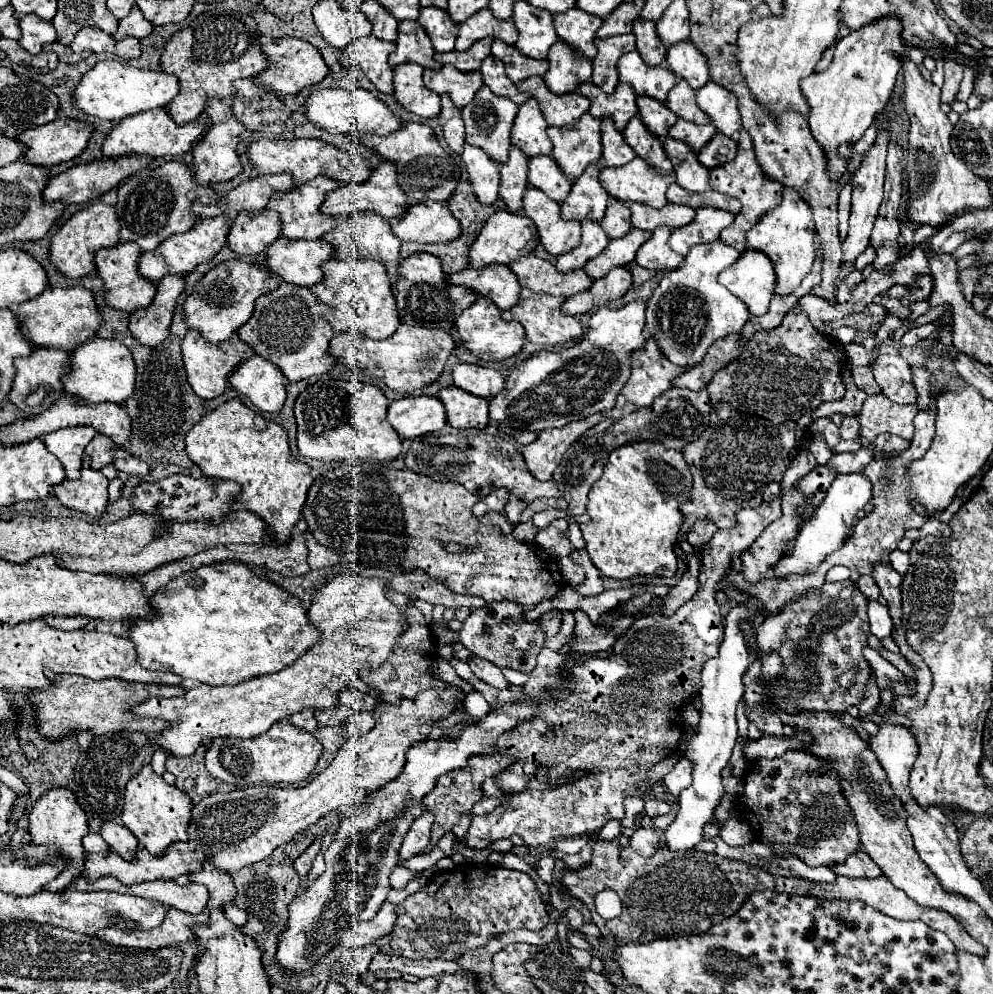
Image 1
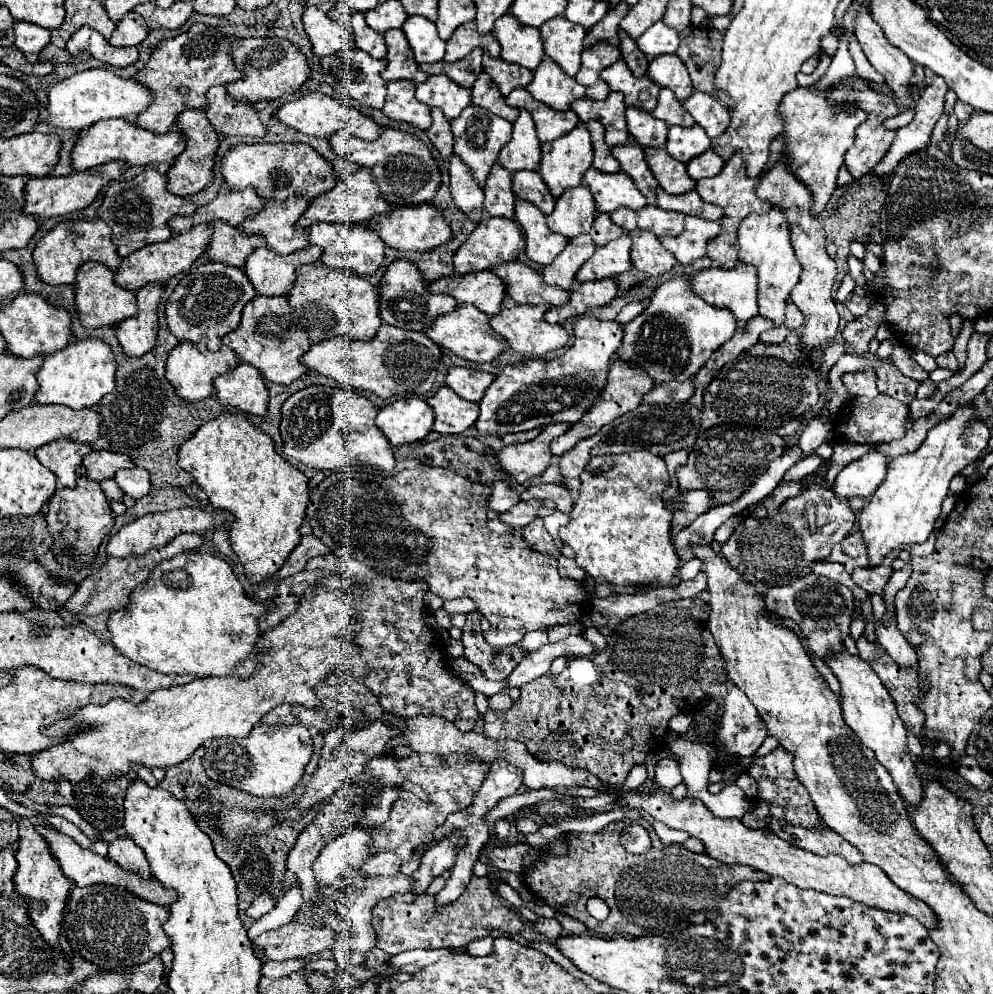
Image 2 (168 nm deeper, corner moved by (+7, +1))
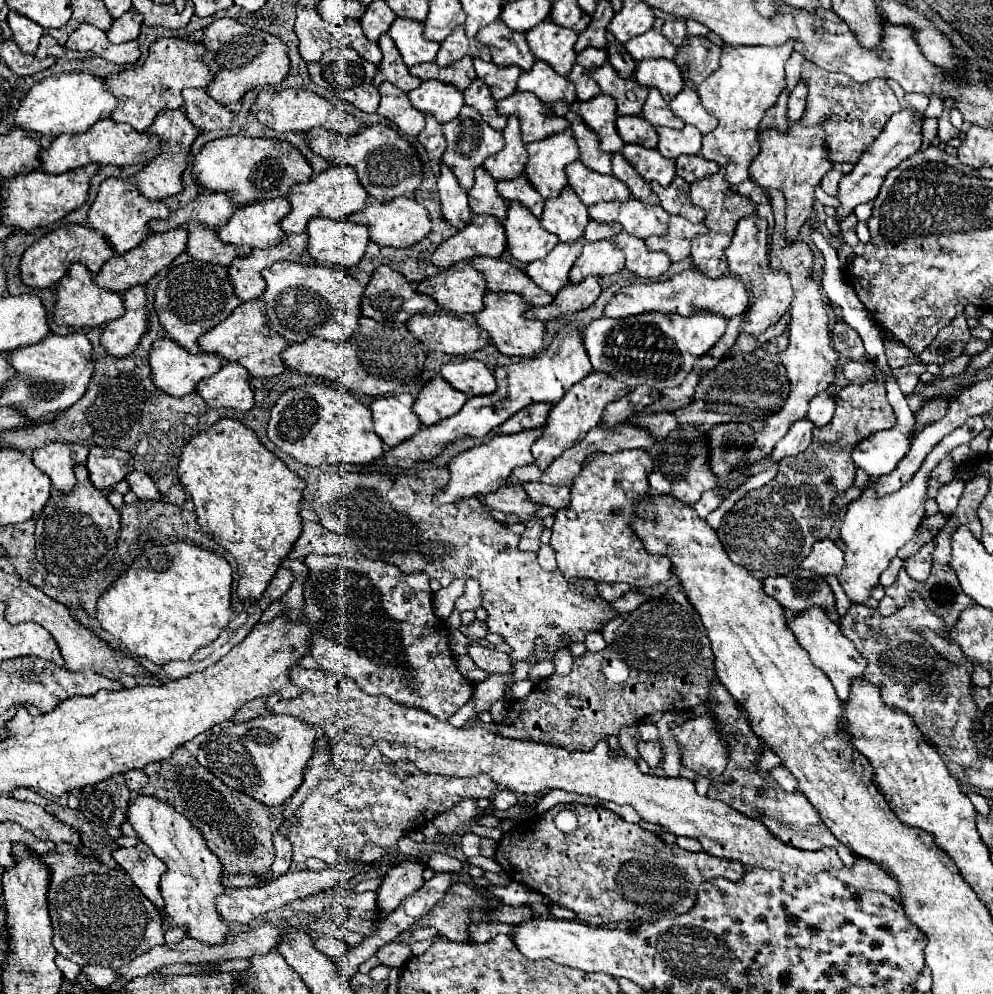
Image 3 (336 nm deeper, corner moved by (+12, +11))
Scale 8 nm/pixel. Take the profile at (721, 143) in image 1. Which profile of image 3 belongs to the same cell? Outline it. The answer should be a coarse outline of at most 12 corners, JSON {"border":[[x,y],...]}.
{"border":[[702,154],[676,160],[676,174],[690,184],[718,170]]}

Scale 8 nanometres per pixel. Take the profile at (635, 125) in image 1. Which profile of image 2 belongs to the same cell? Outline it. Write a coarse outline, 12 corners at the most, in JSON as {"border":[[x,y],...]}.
{"border":[[637,142],[611,154],[647,204],[655,206],[657,180]]}

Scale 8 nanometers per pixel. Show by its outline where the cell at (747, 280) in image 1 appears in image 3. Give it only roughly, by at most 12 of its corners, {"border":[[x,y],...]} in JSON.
{"border":[[688,268],[670,280],[624,286],[606,316],[658,310],[746,312],[740,278]]}

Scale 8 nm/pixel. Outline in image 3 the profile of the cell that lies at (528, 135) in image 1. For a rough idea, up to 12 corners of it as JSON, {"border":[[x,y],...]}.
{"border":[[518,118],[502,130],[504,150],[484,168],[496,180],[516,178],[528,162]]}

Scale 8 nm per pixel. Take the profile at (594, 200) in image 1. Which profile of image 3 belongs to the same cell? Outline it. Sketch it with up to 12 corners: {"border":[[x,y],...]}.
{"border":[[566,186],[546,200],[542,228],[560,242],[576,242],[590,216]]}

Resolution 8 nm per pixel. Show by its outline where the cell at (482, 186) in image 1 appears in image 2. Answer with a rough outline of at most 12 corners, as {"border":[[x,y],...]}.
{"border":[[459,156],[449,158],[449,190],[471,222],[483,218],[483,188]]}

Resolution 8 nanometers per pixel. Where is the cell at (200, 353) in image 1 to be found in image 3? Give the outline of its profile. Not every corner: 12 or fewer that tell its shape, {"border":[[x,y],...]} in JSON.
{"border":[[172,338],[150,350],[152,380],[170,396],[190,394],[222,368],[210,352],[190,354]]}

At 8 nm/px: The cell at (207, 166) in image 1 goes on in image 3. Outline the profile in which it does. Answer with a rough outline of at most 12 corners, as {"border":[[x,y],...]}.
{"border":[[164,110],[148,128],[162,152],[138,174],[144,196],[182,192],[196,126],[184,110]]}

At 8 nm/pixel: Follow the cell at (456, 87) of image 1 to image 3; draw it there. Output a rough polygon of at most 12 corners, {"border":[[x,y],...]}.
{"border":[[424,80],[408,92],[414,108],[442,124],[464,104],[456,86]]}

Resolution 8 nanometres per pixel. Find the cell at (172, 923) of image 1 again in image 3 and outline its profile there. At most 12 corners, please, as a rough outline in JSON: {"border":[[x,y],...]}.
{"border":[[44,855],[54,948],[122,966],[164,944],[122,868]]}

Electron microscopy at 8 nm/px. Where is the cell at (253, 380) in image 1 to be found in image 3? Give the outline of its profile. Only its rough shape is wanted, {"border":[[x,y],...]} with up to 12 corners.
{"border":[[238,362],[198,384],[210,408],[250,410],[250,374]]}

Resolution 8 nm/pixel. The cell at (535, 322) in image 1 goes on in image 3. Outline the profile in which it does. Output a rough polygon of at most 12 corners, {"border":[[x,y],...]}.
{"border":[[488,292],[476,322],[506,356],[544,350],[546,324],[520,294]]}

